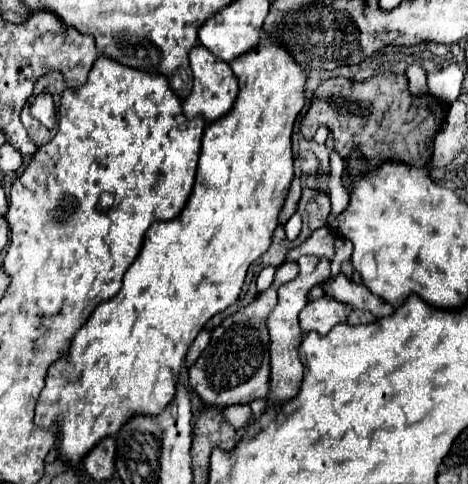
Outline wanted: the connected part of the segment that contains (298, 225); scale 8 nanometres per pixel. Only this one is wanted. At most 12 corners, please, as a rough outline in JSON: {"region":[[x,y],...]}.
{"region":[[294,214],[286,222],[286,237],[298,238],[302,228],[300,214]]}

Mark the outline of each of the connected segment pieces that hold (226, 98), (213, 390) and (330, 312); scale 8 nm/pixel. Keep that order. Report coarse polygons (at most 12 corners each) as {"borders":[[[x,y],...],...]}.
{"borders":[[[192,48],[186,118],[226,116],[238,98],[228,62]],[[284,262],[266,292],[212,330],[188,370],[206,406],[268,394],[266,318],[298,276]],[[322,296],[300,312],[304,336],[344,322],[344,304]]]}

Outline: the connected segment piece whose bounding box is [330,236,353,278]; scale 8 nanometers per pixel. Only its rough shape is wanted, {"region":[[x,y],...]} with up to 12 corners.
{"region":[[341,236],[335,240],[335,254],[332,272],[340,272],[348,262],[353,251],[353,244]]}

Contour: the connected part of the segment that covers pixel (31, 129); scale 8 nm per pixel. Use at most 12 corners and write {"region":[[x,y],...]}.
{"region":[[22,110],[24,124],[30,140],[44,146],[54,138],[48,128],[36,122]]}

